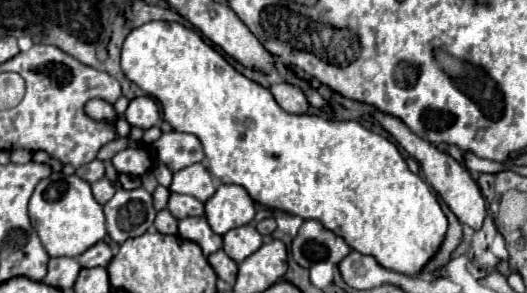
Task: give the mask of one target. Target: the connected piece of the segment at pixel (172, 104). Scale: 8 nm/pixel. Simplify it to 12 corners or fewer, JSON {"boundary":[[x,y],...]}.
{"boundary":[[148,22],[124,76],[222,184],[416,274],[448,220],[396,144],[284,112]]}

